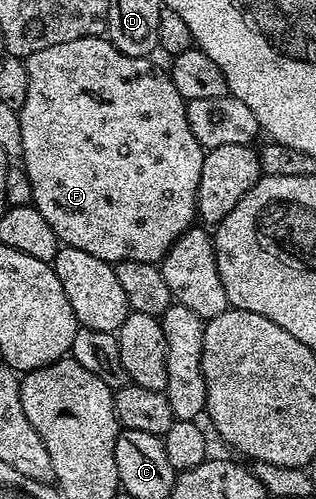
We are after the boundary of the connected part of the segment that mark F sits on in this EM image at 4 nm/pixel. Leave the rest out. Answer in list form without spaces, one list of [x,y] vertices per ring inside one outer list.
[[[85,37],[77,41],[65,41],[61,45],[49,45],[37,53],[33,53],[25,61],[27,72],[29,73],[29,94],[25,97],[25,105],[18,112],[19,120],[21,121],[21,145],[23,146],[21,166],[29,177],[29,185],[33,185],[32,204],[39,210],[41,217],[45,217],[45,221],[49,221],[49,225],[53,225],[53,233],[57,233],[60,244],[72,247],[73,249],[85,249],[85,253],[93,253],[93,257],[97,257],[101,261],[112,265],[121,261],[145,261],[146,263],[158,264],[165,257],[167,250],[173,245],[173,241],[177,241],[177,237],[181,237],[181,233],[189,230],[197,219],[195,202],[197,201],[197,185],[201,181],[201,165],[203,164],[205,148],[197,141],[197,137],[193,137],[193,129],[189,129],[186,102],[181,97],[181,93],[177,93],[170,74],[163,73],[163,75],[158,75],[157,72],[151,71],[151,61],[147,57],[138,59],[137,57],[129,57],[125,53],[121,53],[111,43],[110,39],[106,37]]]

